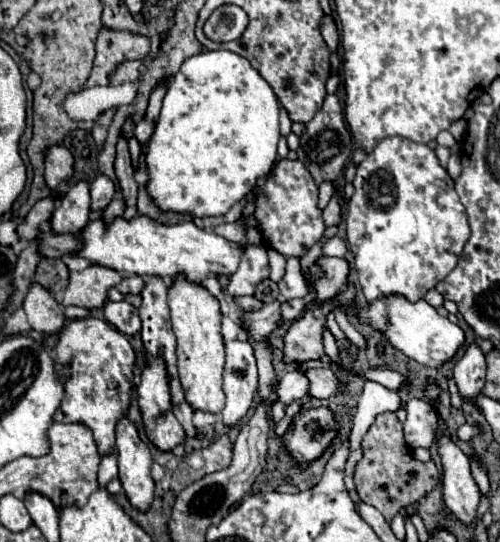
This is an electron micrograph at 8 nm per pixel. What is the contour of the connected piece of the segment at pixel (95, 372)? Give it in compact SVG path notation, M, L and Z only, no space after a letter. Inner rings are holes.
M86 317L70 321L54 347L56 371L62 377L64 397L54 413L54 423L82 423L94 433L102 457L116 451L116 425L128 415L134 389L134 349L126 335L110 323Z

